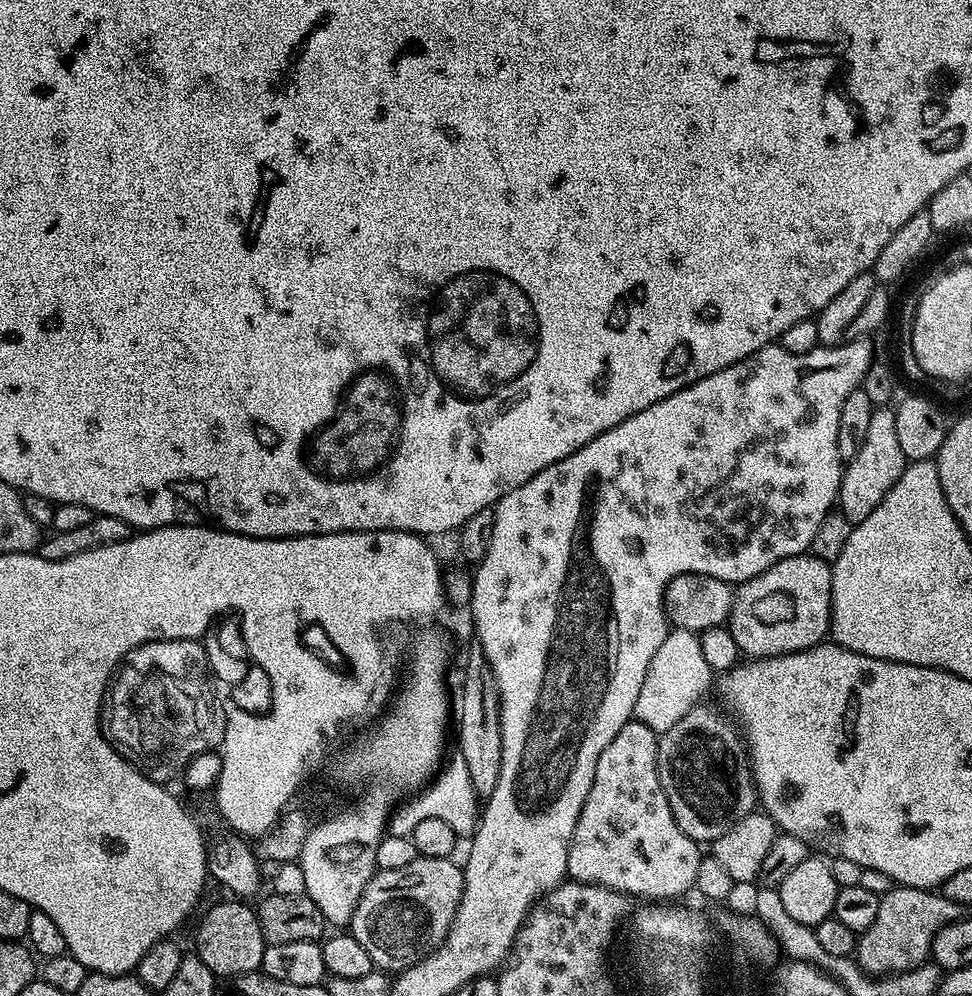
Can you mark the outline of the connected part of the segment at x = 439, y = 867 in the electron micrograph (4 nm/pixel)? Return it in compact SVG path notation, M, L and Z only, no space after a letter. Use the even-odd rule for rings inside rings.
M418 858L402 870L377 871L364 887L352 915L350 935L362 942L377 969L399 973L421 963L443 944L464 895L464 873L461 865L452 862L448 858Z

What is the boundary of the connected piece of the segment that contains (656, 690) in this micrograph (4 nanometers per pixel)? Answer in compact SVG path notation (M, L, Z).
M669 631L650 662L642 690L638 690L638 702L632 715L653 732L667 733L691 708L703 701L700 699L704 691L707 688L709 691L713 684L714 673L702 656L700 636L694 632Z

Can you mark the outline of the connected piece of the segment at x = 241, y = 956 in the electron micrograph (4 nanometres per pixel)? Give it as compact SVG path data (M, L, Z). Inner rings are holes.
M224 898L221 904L216 904L200 920L196 928L195 955L217 977L235 978L245 974L252 974L260 968L264 957L264 935L255 911L247 908L247 903L236 898ZM224 976L224 977L223 977Z

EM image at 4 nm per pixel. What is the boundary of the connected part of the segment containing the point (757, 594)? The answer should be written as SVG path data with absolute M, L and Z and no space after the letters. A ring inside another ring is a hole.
M811 554L791 556L767 568L761 576L745 580L735 589L732 612L728 615L726 627L739 651L748 658L789 656L791 652L805 652L807 648L815 648L829 635L831 591L832 570L829 561L819 560Z

